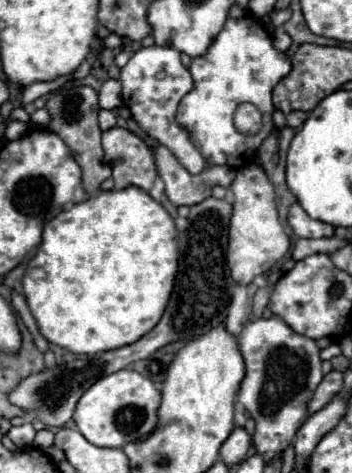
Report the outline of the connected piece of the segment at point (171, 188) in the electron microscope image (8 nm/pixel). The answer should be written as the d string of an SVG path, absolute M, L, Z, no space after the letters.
M155 146L153 156L157 172L165 182L165 192L175 206L199 204L211 196L215 184L229 186L235 178L231 166L207 166L199 174L189 174L165 146Z

